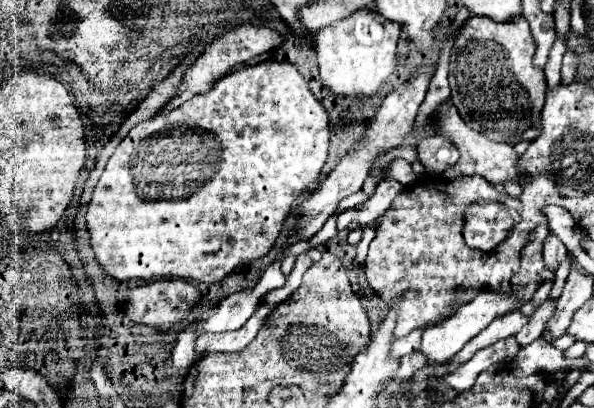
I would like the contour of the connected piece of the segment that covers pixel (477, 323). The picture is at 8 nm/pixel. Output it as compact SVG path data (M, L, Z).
M513 292L509 296L477 296L473 302L469 302L463 308L459 308L449 320L445 320L445 324L425 328L423 342L421 342L421 352L425 352L427 358L429 358L427 366L431 366L431 364L447 364L451 360L451 356L455 356L473 336L477 336L495 318L503 316L505 312L509 312L515 304L517 304L517 296Z

